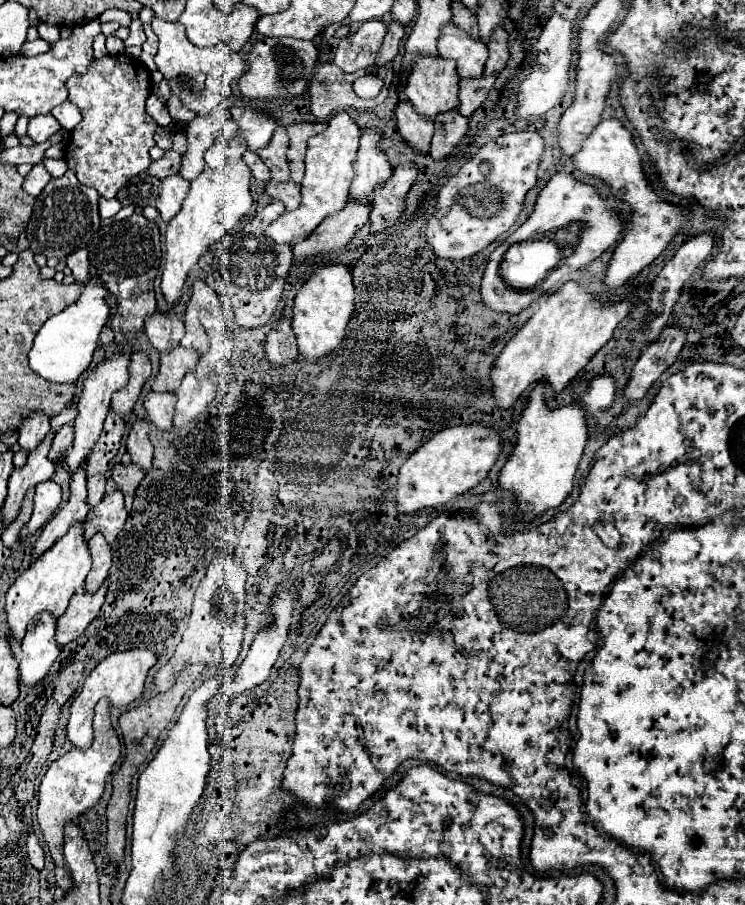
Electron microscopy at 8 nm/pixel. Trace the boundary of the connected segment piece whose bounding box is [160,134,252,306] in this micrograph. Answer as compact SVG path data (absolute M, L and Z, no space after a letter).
M240 134L232 136L232 140L220 136L216 144L204 154L206 168L196 180L190 182L190 192L182 204L182 210L176 214L176 218L172 218L172 222L168 222L166 264L162 270L160 290L170 306L176 306L180 302L186 278L192 272L192 268L198 264L200 256L214 242L218 242L228 230L234 230L252 206L252 196L250 196L252 174L248 166L242 162L244 150L246 144Z

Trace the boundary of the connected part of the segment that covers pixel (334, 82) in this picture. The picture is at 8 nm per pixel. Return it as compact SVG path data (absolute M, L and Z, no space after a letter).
M322 62L314 68L314 76L310 80L310 100L312 100L312 114L316 120L326 120L338 110L348 110L354 108L356 112L366 112L378 104L382 104L388 96L388 88L392 82L392 72L388 68L380 70L382 78L386 80L382 92L376 98L362 100L354 94L352 84L356 78L362 76L358 74L344 74L334 62Z

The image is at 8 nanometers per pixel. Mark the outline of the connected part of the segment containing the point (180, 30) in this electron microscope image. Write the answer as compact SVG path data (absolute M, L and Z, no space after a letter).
M160 18L152 20L152 30L158 36L158 54L154 62L158 70L168 80L170 90L180 102L192 110L196 116L208 116L216 110L216 106L232 94L232 82L240 78L246 70L240 54L232 52L226 44L216 44L210 48L196 48L184 34L184 26L180 22L164 22Z

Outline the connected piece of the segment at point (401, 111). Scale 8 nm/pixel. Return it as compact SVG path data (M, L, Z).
M410 102L398 104L396 120L398 120L398 134L404 142L404 146L408 146L420 154L428 154L430 142L434 136L434 124L430 124L430 120L422 118L422 116L416 116Z

